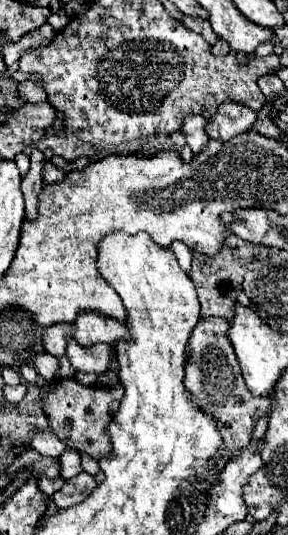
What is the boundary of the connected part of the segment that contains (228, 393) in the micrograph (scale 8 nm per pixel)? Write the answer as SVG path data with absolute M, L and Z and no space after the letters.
M201 318L191 332L187 342L187 366L185 366L185 380L187 392L193 396L191 402L199 404L199 410L211 414L219 426L219 434L223 438L223 458L233 460L241 454L241 450L249 444L251 432L261 416L265 416L271 408L269 398L253 398L247 390L245 380L241 376L239 364L235 360L233 346L227 338L229 322L225 318Z

